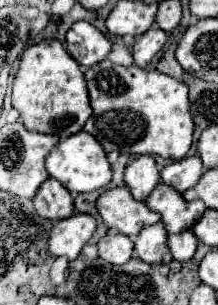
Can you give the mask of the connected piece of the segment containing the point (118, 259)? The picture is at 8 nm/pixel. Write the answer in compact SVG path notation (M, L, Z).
M107 232L99 242L99 256L109 264L123 264L133 258L133 240L119 232Z

